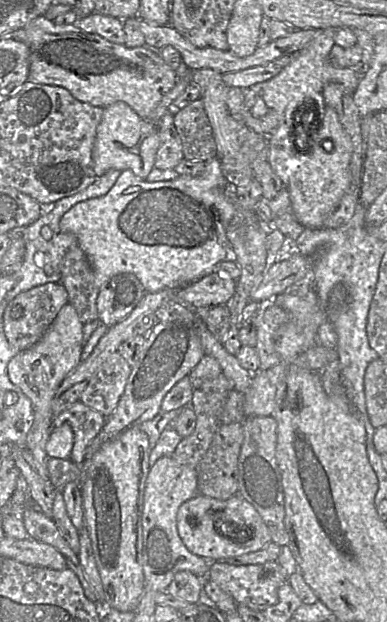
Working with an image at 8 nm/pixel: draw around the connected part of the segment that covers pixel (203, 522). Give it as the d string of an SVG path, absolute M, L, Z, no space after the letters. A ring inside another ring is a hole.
M238 493L227 500L197 494L177 513L177 531L187 549L211 562L262 549L272 543L268 527L255 507Z

